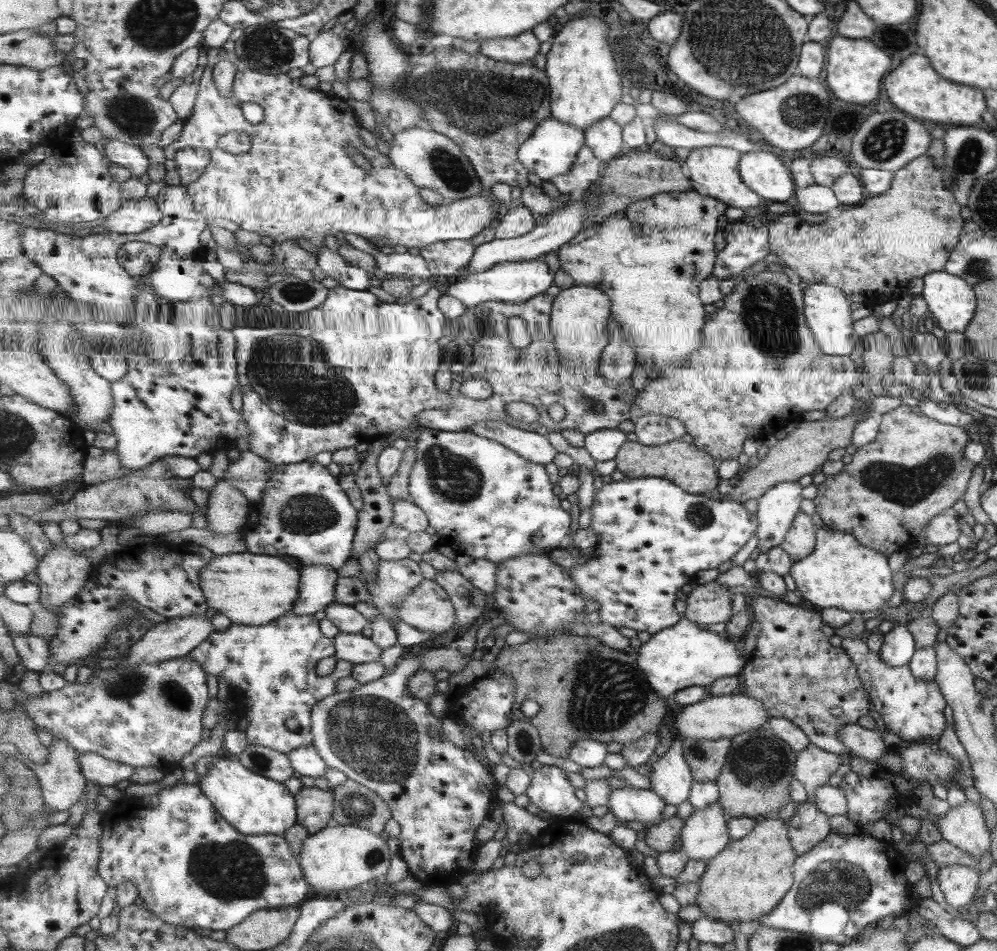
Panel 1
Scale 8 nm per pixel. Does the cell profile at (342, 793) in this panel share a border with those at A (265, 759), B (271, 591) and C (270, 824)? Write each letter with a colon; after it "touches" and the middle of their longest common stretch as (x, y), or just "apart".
A: apart
B: apart
C: apart

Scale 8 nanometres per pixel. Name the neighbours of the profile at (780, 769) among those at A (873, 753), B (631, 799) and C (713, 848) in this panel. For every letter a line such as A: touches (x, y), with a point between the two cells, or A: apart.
A: apart
B: apart
C: touches (723, 812)

